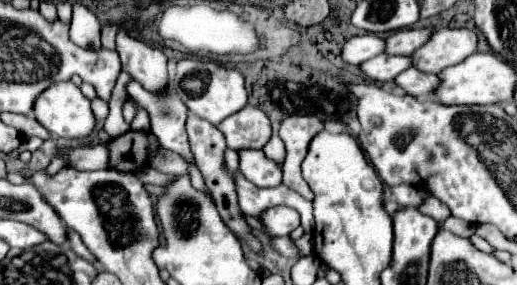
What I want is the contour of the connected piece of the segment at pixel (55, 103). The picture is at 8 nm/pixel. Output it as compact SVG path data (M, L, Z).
M72 81L68 83L54 83L50 89L38 95L34 103L34 115L40 125L44 125L54 137L62 139L80 139L86 141L92 137L96 129L96 117L90 109L90 101L82 95L80 87L76 87Z

